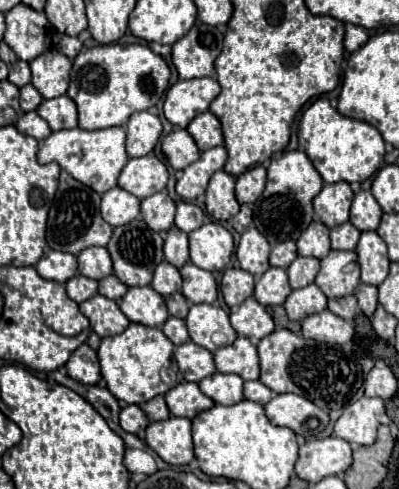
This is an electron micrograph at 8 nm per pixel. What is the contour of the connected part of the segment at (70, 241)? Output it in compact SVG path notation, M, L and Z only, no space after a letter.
M61 171L59 177L59 189L53 199L53 205L49 209L49 221L47 221L47 245L57 251L67 251L77 255L79 251L93 247L93 245L107 245L113 233L113 227L103 221L99 213L101 195L89 189L87 185L73 179L67 171Z

